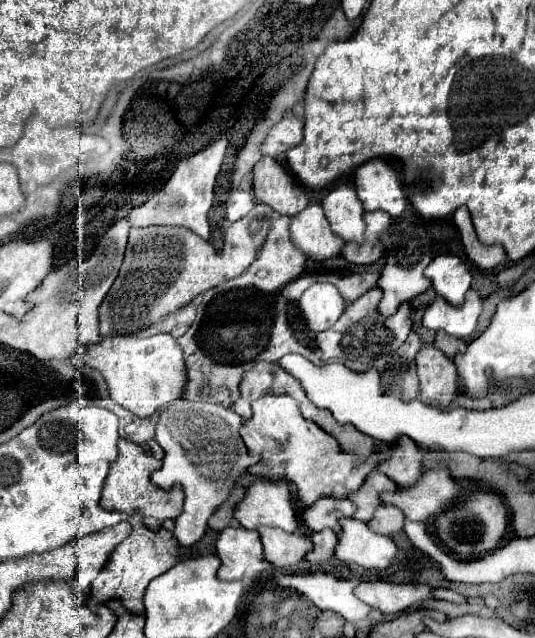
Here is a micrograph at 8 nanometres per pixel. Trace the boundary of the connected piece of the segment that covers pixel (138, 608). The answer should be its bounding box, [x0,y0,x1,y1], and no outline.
[88,514,178,614]

